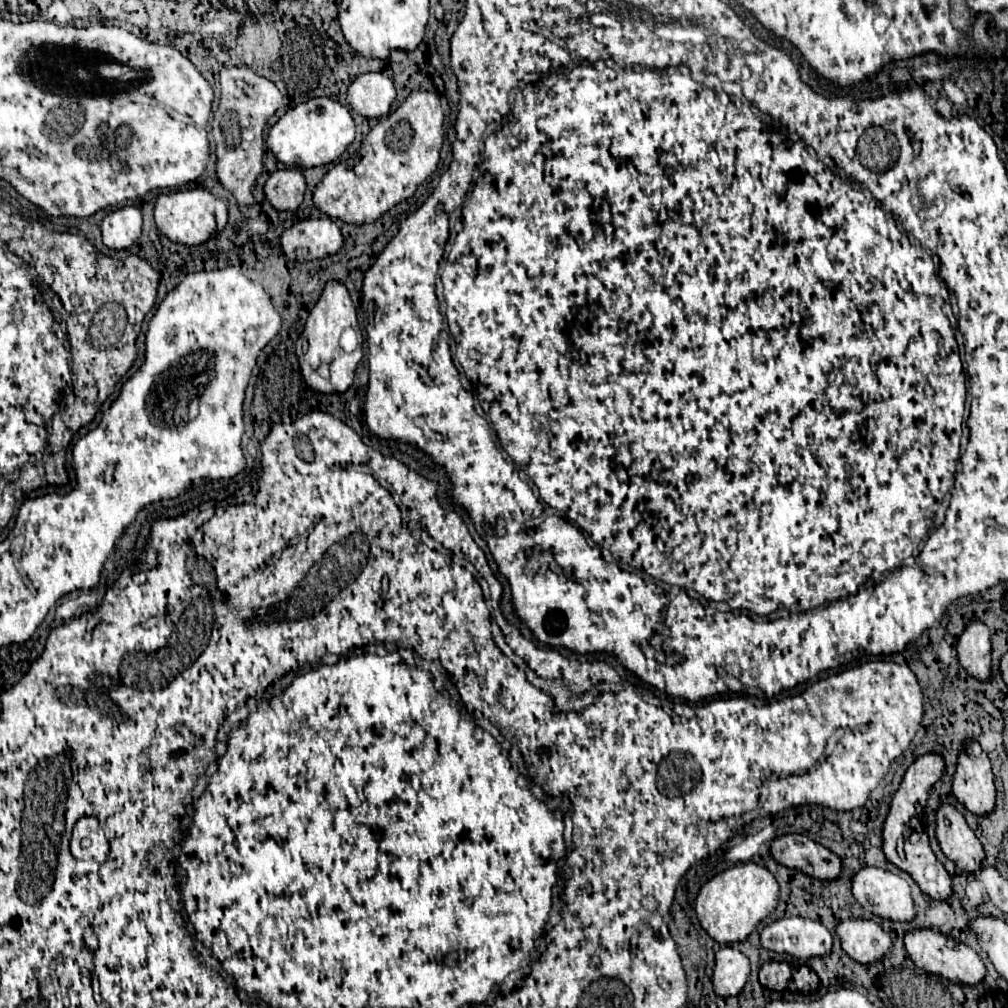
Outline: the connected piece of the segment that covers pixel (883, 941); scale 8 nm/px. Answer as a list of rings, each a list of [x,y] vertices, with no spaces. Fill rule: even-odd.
[[[844,920],[836,932],[844,952],[860,964],[878,962],[892,950],[890,936],[872,920]]]

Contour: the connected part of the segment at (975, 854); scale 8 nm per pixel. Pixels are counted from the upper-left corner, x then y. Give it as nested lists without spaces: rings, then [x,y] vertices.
[[[942,804],[936,814],[936,836],[940,842],[942,852],[962,870],[962,872],[978,872],[984,866],[986,854],[972,832],[972,828],[966,824],[964,816],[950,804]]]

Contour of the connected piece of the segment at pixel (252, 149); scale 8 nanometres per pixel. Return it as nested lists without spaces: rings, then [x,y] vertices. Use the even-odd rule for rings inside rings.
[[[232,66],[220,70],[220,104],[212,118],[216,140],[216,174],[226,190],[230,190],[240,204],[252,204],[252,186],[262,172],[264,154],[264,126],[272,114],[284,105],[280,90],[268,78],[246,66]]]

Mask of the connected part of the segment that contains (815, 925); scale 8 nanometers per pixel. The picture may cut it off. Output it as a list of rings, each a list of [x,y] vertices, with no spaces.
[[[808,918],[776,920],[760,932],[760,942],[766,950],[802,960],[826,956],[832,950],[832,934],[820,922]]]

